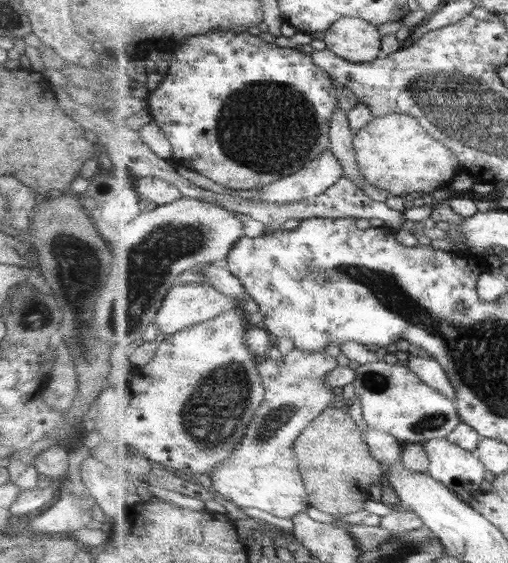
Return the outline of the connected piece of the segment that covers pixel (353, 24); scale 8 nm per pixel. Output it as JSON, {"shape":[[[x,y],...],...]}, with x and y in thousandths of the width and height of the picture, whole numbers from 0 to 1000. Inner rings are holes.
{"shape":[[[675,30],[640,57],[642,83],[695,112],[730,112],[752,96],[752,66],[742,46],[709,30]]]}

